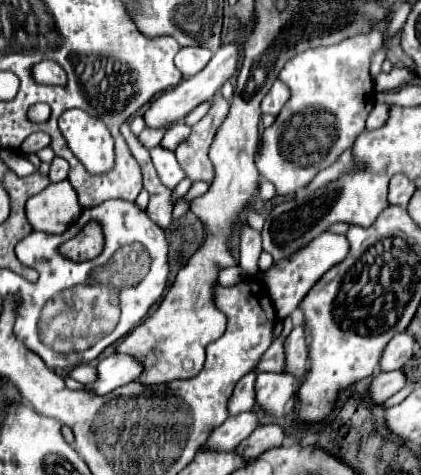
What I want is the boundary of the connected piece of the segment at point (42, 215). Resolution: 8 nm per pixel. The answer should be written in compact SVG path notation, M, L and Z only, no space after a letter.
M70 181L50 183L44 191L26 201L26 217L32 229L64 233L82 213Z

